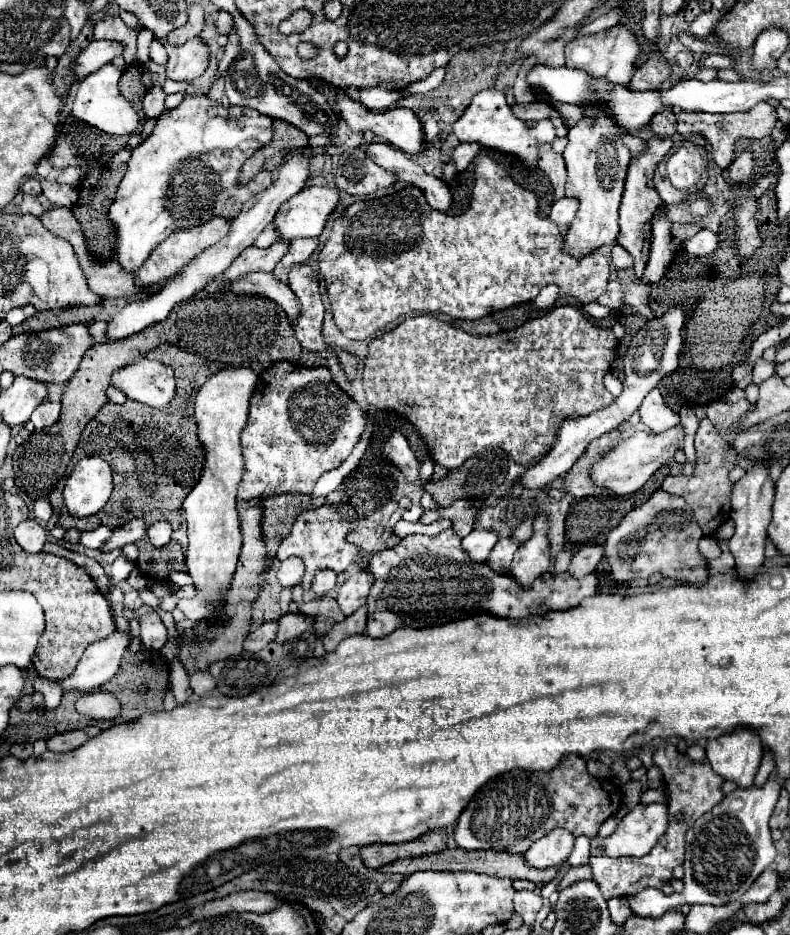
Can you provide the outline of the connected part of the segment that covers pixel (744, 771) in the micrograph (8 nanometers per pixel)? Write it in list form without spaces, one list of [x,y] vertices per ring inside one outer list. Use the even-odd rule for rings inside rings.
[[[740,725],[738,729],[734,729],[734,733],[726,733],[718,739],[710,739],[706,743],[706,757],[712,765],[712,769],[720,777],[724,777],[728,781],[736,781],[738,787],[746,789],[746,787],[752,787],[752,783],[754,783],[754,775],[756,775],[760,759],[762,759],[762,741],[750,727]]]

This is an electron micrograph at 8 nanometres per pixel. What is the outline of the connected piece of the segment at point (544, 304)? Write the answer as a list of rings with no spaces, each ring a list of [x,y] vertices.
[[[546,285],[546,287],[540,291],[540,295],[536,297],[534,309],[550,309],[550,307],[554,307],[556,299],[558,299],[558,285]]]

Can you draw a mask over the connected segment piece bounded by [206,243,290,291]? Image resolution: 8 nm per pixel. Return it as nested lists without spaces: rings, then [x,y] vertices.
[[[274,243],[268,249],[258,249],[258,247],[248,247],[238,255],[238,259],[232,261],[232,265],[218,277],[218,281],[210,283],[206,289],[208,291],[222,291],[222,279],[238,279],[250,271],[272,271],[280,259],[288,253],[288,243]]]

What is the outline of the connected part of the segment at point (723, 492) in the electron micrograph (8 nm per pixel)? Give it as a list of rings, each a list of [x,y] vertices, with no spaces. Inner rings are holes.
[[[704,419],[696,431],[696,469],[692,475],[668,475],[662,483],[662,489],[670,495],[680,495],[694,511],[698,525],[704,529],[706,535],[712,535],[720,523],[726,521],[726,515],[730,513],[730,491],[732,481],[728,479],[728,471],[736,463],[738,453],[732,449],[732,445],[718,433],[718,429],[710,423],[710,419]]]

